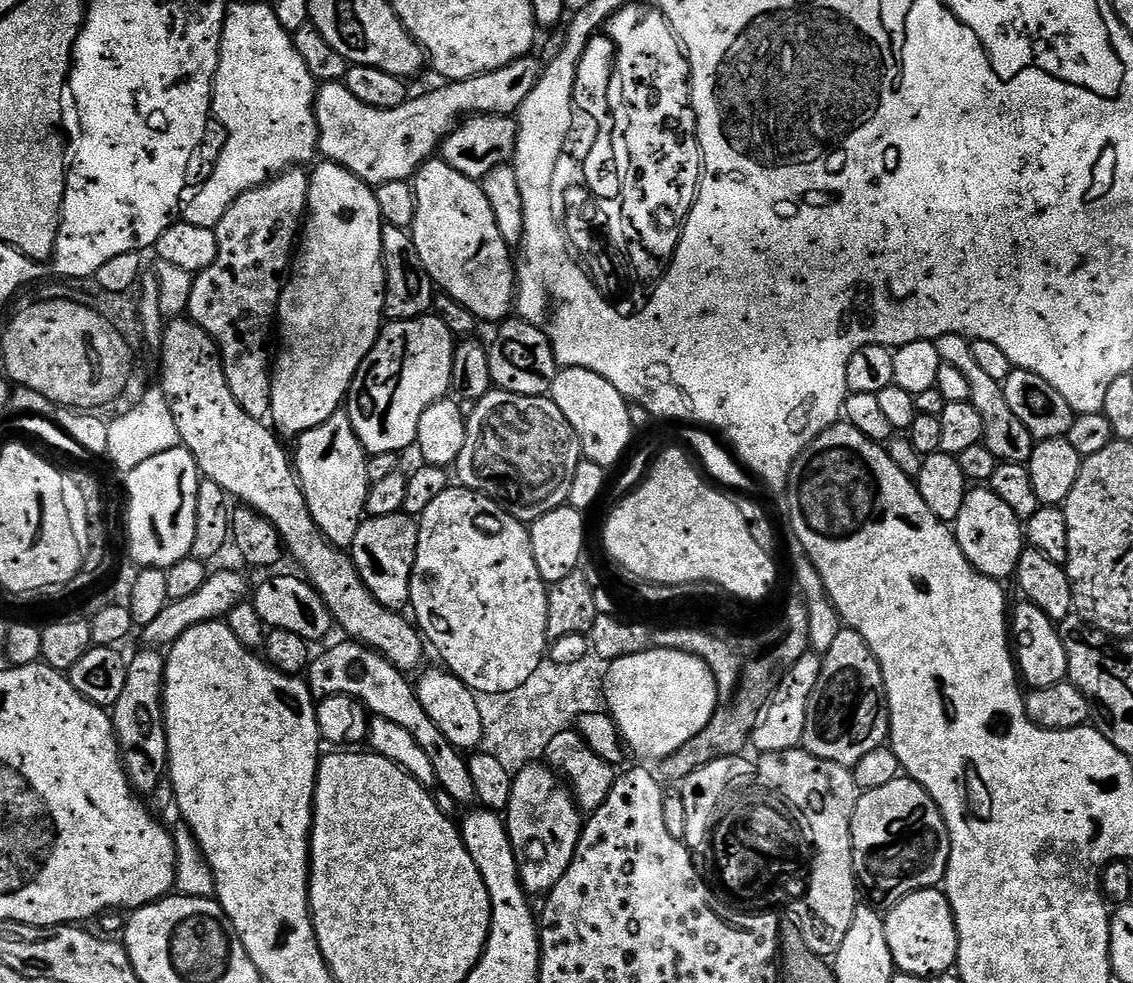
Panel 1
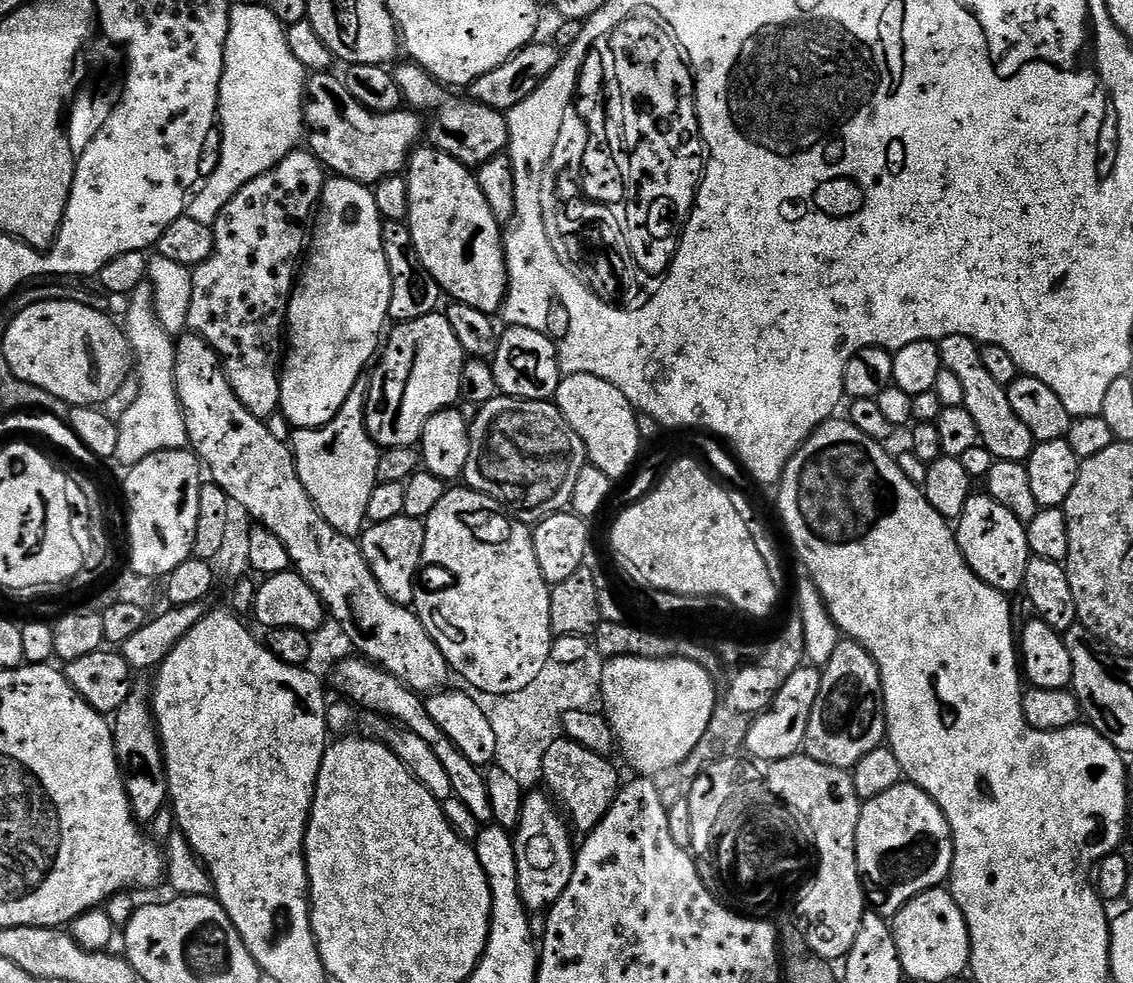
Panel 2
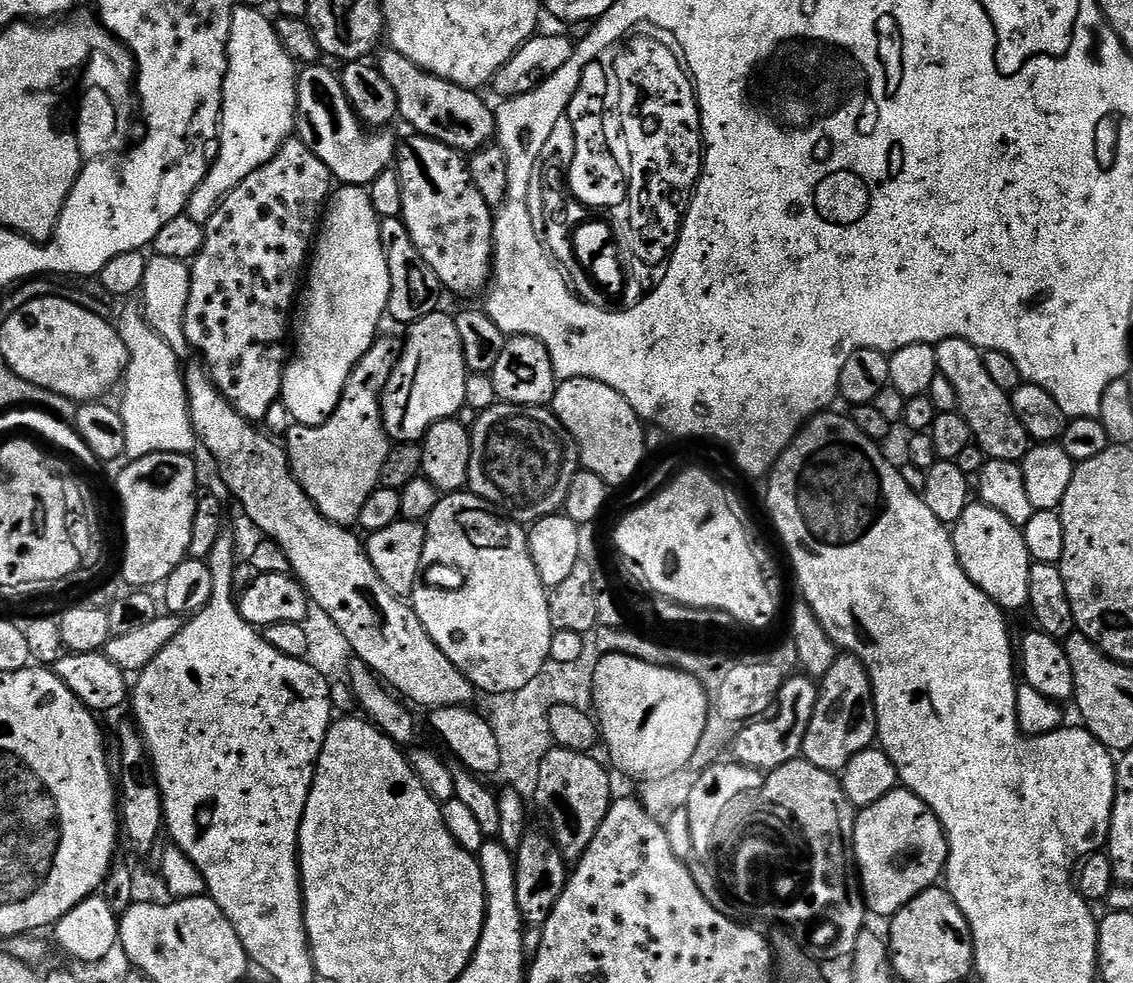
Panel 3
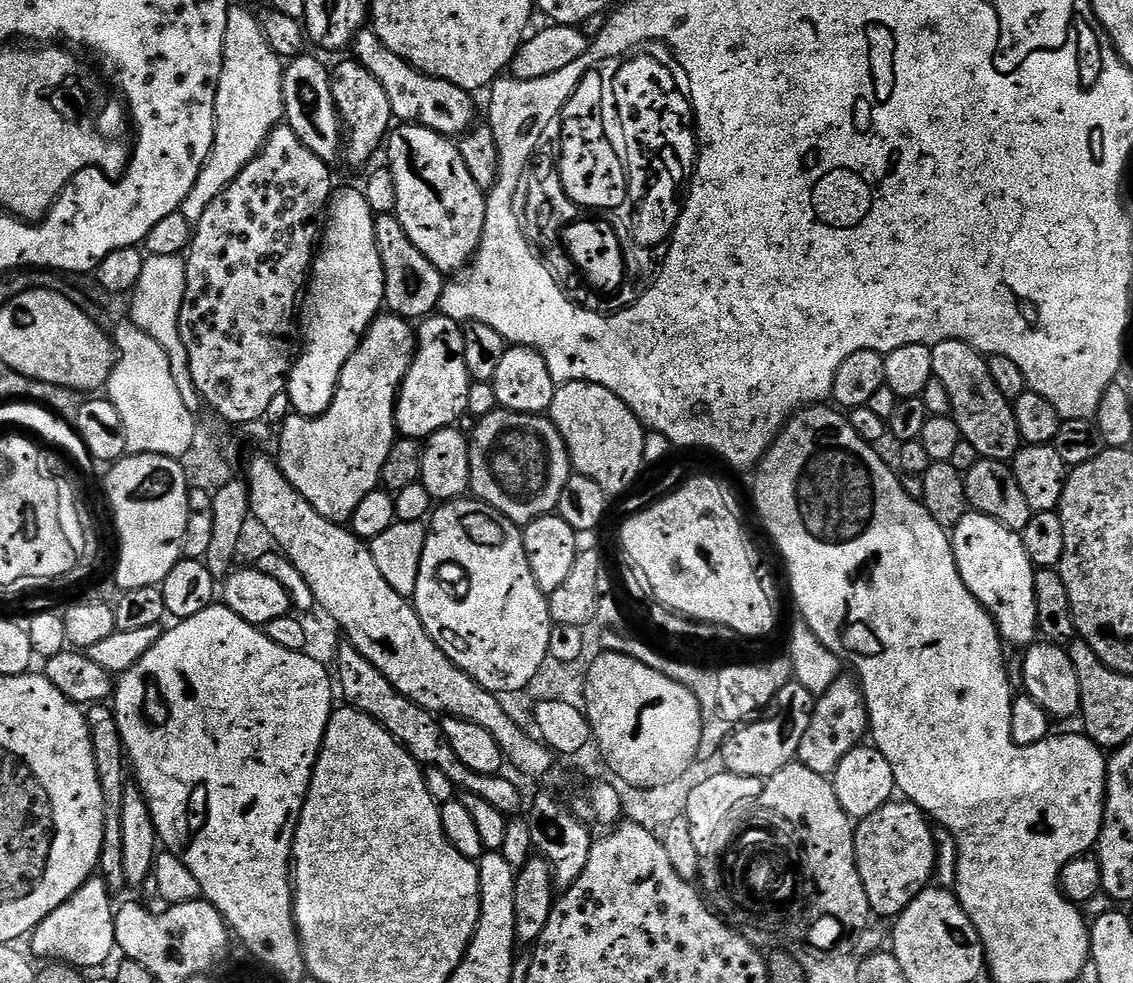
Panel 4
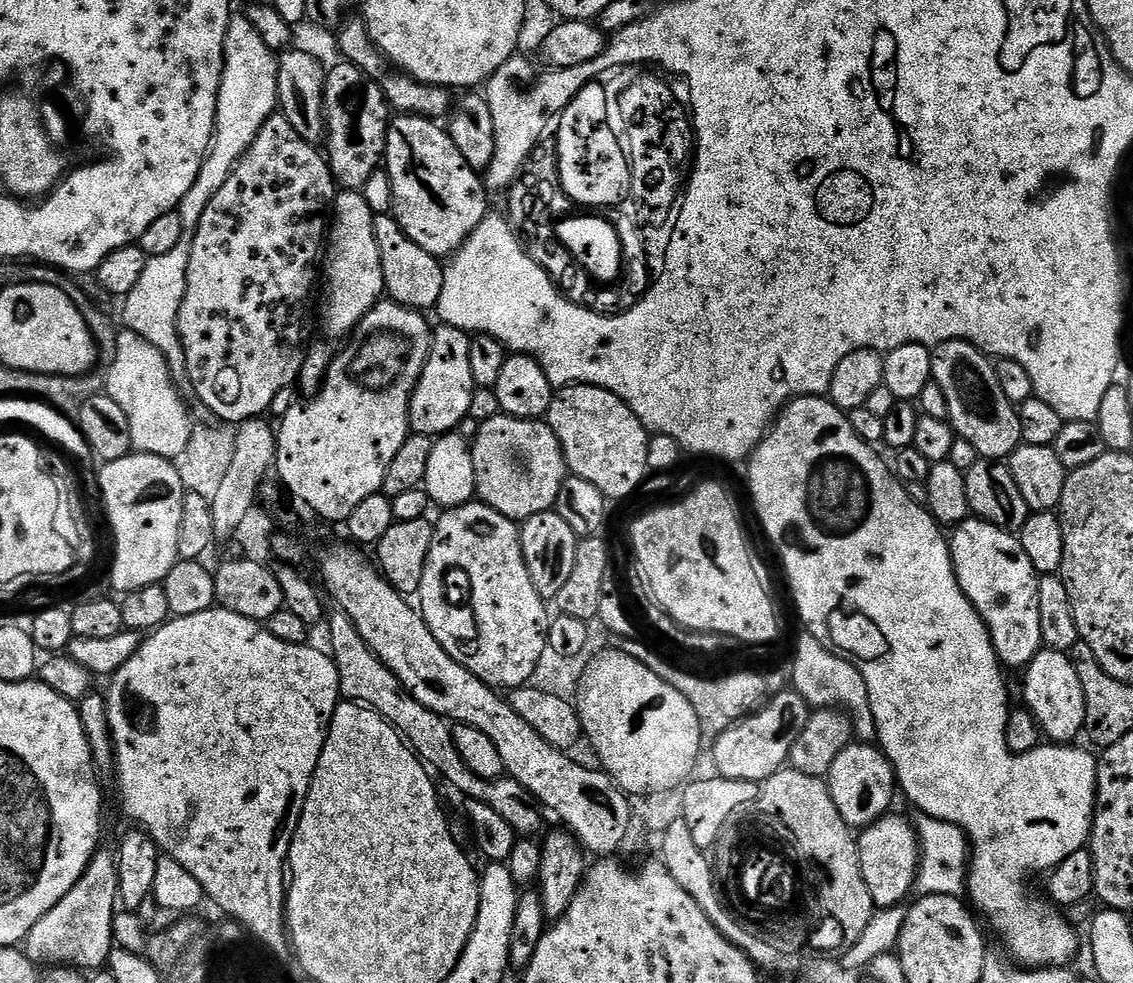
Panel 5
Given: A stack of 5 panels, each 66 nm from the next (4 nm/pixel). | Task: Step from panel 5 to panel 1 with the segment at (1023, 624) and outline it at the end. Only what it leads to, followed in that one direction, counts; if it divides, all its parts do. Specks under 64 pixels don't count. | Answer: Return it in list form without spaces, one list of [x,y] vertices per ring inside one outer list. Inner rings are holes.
[[[972,486],[964,496],[962,510],[954,521],[956,541],[966,558],[983,576],[997,582],[1011,581],[1026,547],[1026,532],[1022,521],[994,494],[991,487]]]

